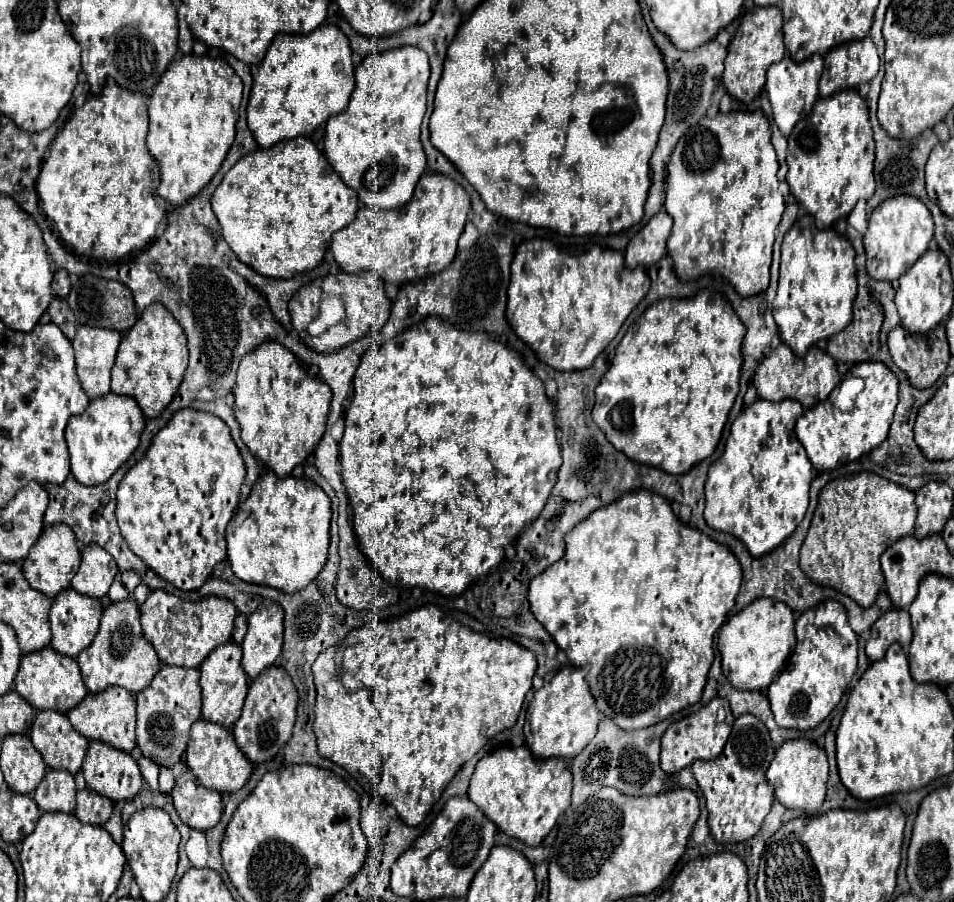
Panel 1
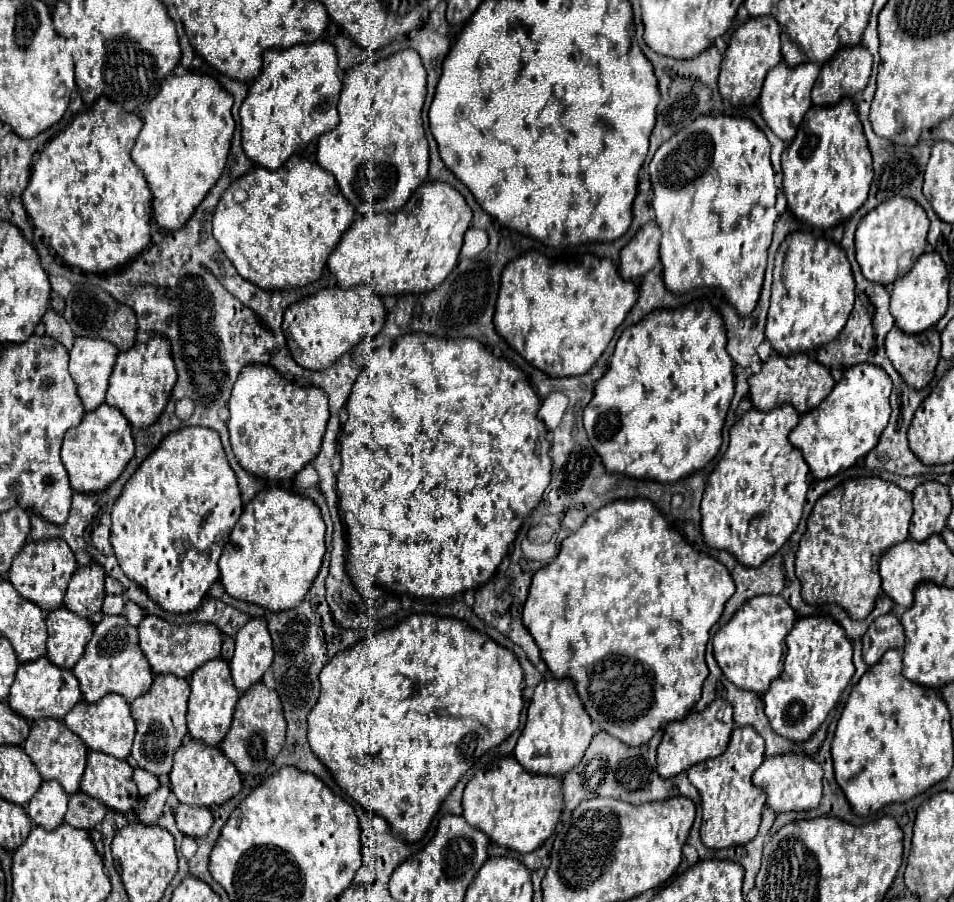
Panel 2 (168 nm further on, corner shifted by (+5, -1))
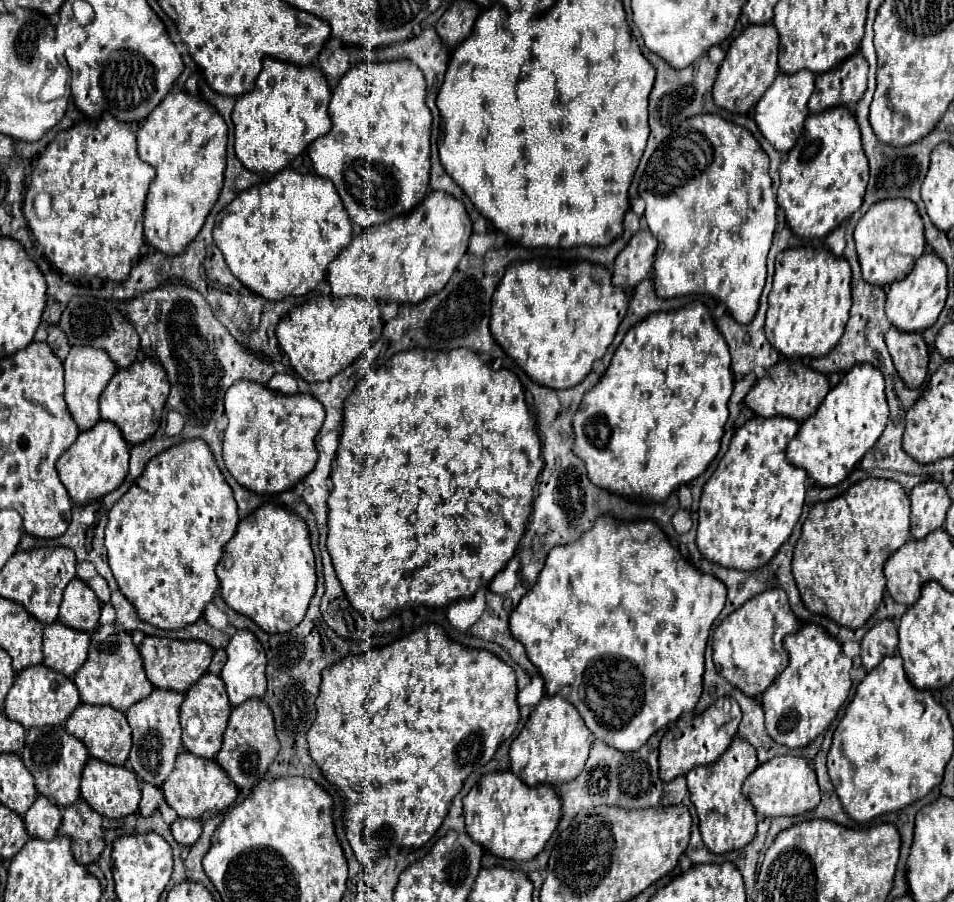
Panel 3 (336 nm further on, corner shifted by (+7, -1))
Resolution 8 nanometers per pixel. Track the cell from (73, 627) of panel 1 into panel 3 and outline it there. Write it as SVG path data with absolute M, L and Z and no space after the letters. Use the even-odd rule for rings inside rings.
M61 622L45 626L43 634L43 664L65 674L67 678L87 660L91 636L87 632L77 632Z

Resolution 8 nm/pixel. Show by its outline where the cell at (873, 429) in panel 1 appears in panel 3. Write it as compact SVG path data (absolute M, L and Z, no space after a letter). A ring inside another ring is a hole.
M871 364L853 366L841 382L831 388L819 410L801 422L797 436L787 446L787 458L791 464L807 470L807 474L819 486L839 484L869 448L875 446L881 432L887 426L889 406L885 400L883 374Z

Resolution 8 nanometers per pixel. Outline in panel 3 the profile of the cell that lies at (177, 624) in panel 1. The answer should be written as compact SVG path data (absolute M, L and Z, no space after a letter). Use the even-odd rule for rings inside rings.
M145 636L139 646L139 652L151 684L175 692L185 692L187 688L191 688L201 678L201 674L207 672L213 658L213 648L209 648L209 644L201 640L175 640L159 636Z

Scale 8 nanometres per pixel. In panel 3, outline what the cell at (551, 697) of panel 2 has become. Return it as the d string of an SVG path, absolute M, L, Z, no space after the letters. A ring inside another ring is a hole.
M545 694L511 744L511 770L525 784L559 786L579 776L589 756L589 746L589 730L585 728L577 708L573 708L573 704L561 694Z

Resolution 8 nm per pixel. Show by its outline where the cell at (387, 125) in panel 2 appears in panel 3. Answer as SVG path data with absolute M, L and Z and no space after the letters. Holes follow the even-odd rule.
M409 60L369 62L369 64L353 66L353 68L347 70L347 74L343 74L337 88L333 88L333 98L331 98L331 104L329 104L329 114L331 114L331 120L333 120L333 128L331 128L329 134L321 136L319 140L315 140L309 146L309 156L311 156L315 172L319 176L325 176L325 178L333 180L335 188L337 188L341 200L343 200L343 206L349 212L349 218L353 222L357 222L361 228L369 228L373 224L379 224L379 222L391 220L395 216L401 216L401 214L413 210L415 204L421 202L421 198L425 196L425 186L429 182L429 138L431 138L431 112L425 106L425 90L427 90L427 86L425 86L425 78L421 76L421 68L417 68L417 64L409 64Z

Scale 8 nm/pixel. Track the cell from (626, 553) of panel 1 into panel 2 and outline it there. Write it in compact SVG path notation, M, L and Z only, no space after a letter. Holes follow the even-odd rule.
M615 500L599 508L595 516L589 516L579 530L575 530L571 536L567 536L561 542L559 556L551 564L535 572L531 588L529 588L529 596L523 608L523 624L535 638L541 650L541 658L547 664L553 678L557 680L569 678L575 682L577 694L587 714L595 722L595 726L599 730L605 730L607 734L611 734L613 738L621 740L627 746L639 746L639 744L647 744L653 738L653 734L667 722L683 720L701 698L701 686L709 674L705 664L705 646L709 640L709 630L717 624L725 602L733 594L735 594L735 584L731 580L731 574L723 568L723 564L719 564L717 560L711 560L711 556L703 556L701 552L697 552L685 540L685 536L681 536L677 530L669 526L665 516L649 500Z

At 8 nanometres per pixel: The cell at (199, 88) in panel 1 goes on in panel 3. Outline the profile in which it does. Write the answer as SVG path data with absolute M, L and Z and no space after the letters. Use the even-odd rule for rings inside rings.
M173 88L137 130L139 158L155 168L145 206L145 240L163 254L181 254L199 234L223 186L227 124L201 96Z

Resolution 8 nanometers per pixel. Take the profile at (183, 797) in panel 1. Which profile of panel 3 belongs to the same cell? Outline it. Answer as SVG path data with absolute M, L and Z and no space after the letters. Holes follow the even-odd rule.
M177 818L173 824L171 824L171 834L173 838L183 844L183 846L191 846L199 840L201 836L201 828L203 828L203 822L201 820L189 820L189 818Z

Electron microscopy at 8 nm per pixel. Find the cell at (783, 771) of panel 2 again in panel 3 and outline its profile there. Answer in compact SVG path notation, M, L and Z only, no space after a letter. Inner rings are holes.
M775 756L773 760L759 764L755 772L743 784L743 796L751 800L755 810L763 816L797 816L805 814L819 804L819 786L815 770L809 766L805 758L795 756Z

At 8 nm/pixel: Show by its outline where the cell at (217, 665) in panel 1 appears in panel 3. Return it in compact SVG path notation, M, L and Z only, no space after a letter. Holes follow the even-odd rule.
M205 672L201 680L197 680L197 684L193 684L185 692L185 702L181 704L181 728L183 728L185 748L197 756L213 758L221 748L229 714L231 714L231 704L229 696L225 696L225 684L221 684L221 678L217 674Z

